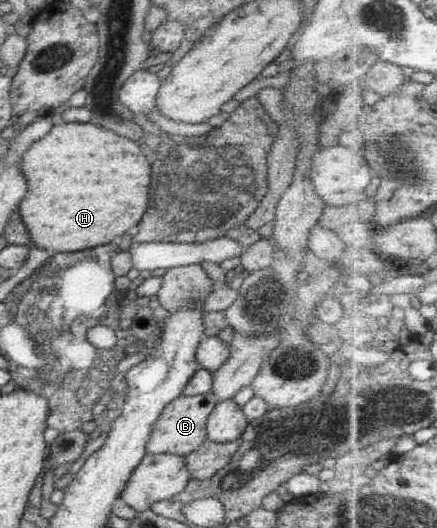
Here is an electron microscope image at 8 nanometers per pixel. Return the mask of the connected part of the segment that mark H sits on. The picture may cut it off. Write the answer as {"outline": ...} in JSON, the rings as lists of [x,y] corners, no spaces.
{"outline":[[[56,122],[42,140],[34,142],[23,154],[23,160],[28,194],[20,202],[20,216],[28,228],[30,240],[38,248],[76,252],[108,244],[114,236],[122,236],[128,228],[136,226],[148,208],[150,164],[140,146],[94,123]]]}

